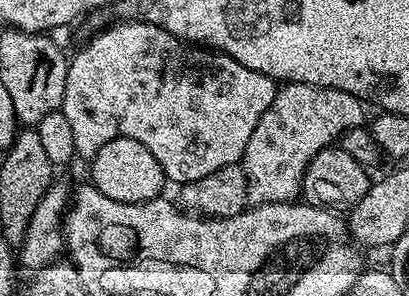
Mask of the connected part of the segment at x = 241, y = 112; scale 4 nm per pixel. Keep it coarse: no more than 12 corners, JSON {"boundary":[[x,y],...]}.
{"boundary":[[131,18],[69,57],[78,156],[241,161],[276,81]]}

